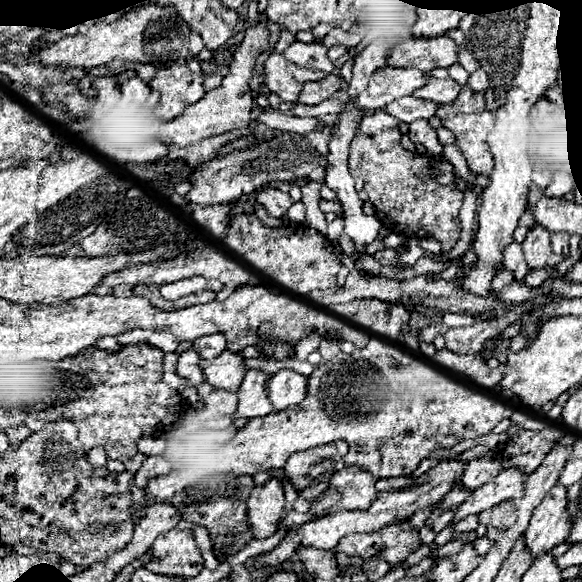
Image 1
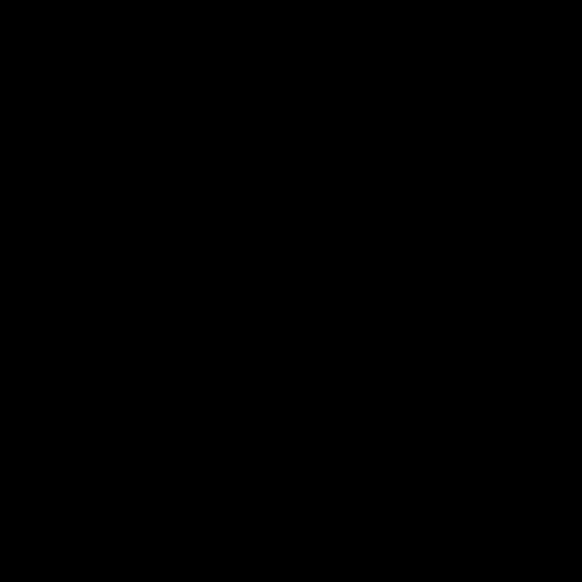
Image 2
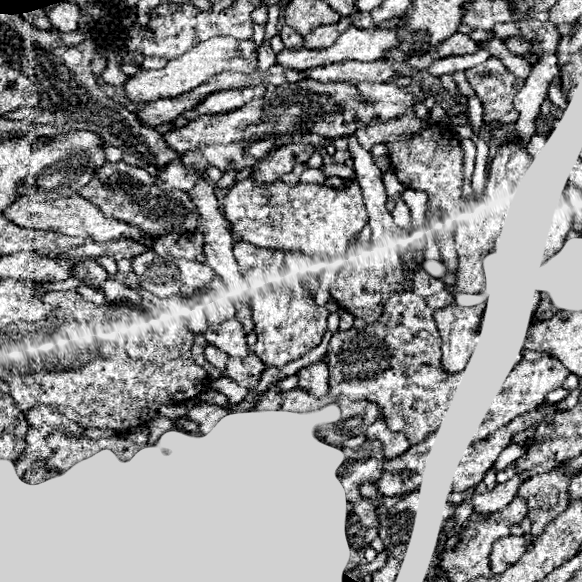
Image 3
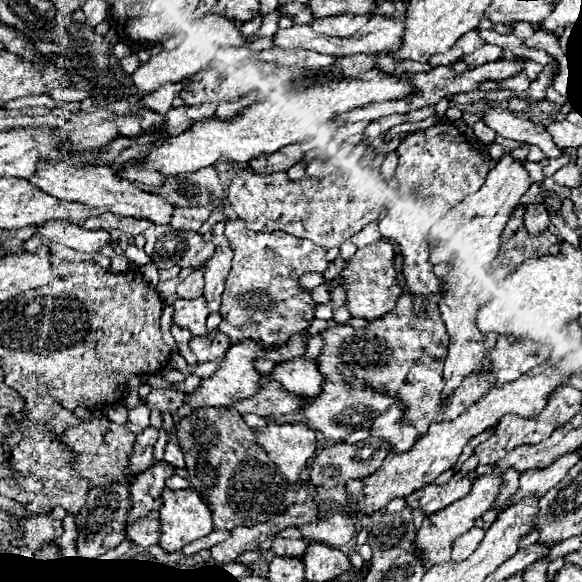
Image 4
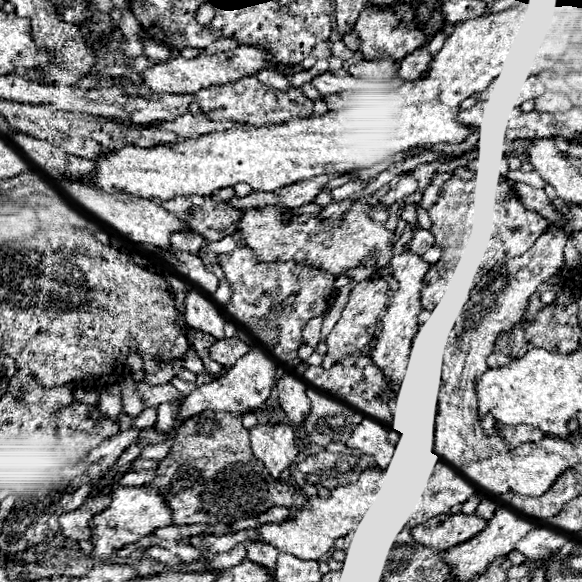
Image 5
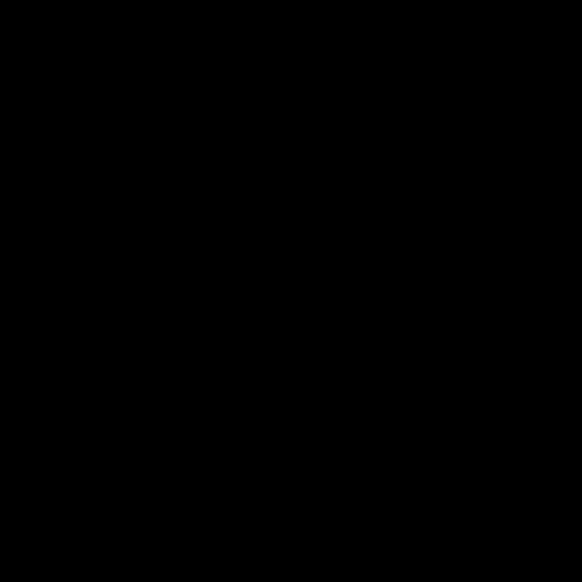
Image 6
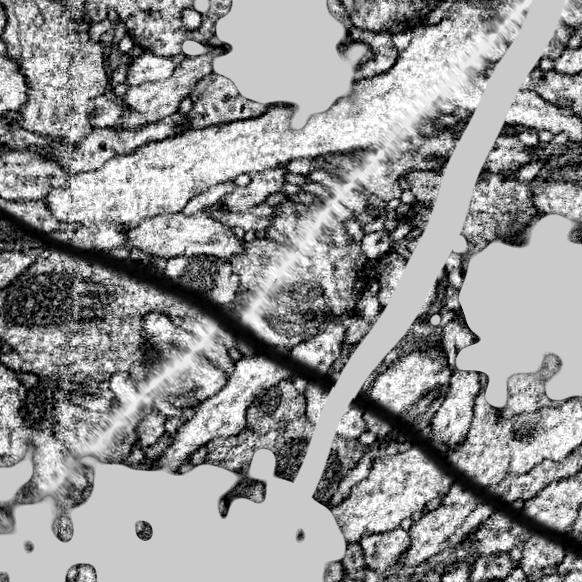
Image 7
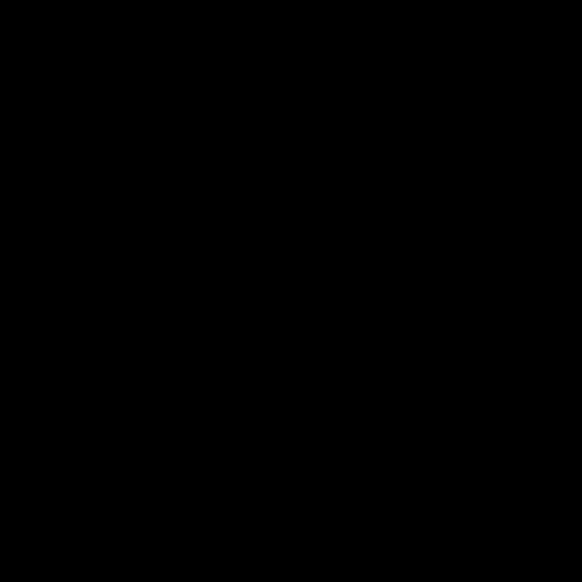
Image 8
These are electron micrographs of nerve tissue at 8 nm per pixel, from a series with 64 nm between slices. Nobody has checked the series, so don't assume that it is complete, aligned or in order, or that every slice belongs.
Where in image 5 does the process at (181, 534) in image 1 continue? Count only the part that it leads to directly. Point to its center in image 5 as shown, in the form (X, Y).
(133, 516)

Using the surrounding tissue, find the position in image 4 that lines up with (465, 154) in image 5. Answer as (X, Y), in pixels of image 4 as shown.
(430, 112)

